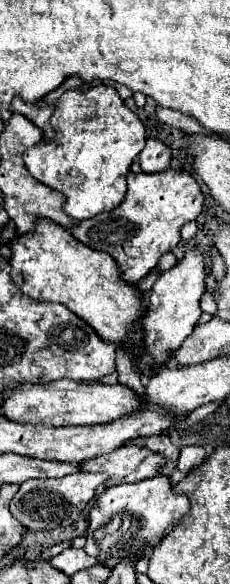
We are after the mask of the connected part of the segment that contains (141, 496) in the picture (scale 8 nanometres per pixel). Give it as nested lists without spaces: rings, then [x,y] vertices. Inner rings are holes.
[[[154,476],[136,484],[120,484],[110,486],[94,502],[90,512],[90,526],[86,530],[86,554],[94,556],[108,568],[114,568],[122,558],[130,552],[144,552],[152,548],[154,542],[160,542],[168,530],[188,514],[188,498],[184,494],[176,494],[172,488],[170,476]]]

